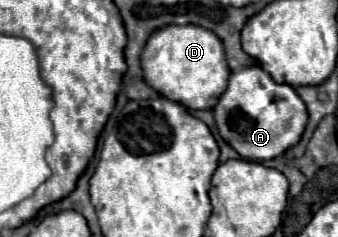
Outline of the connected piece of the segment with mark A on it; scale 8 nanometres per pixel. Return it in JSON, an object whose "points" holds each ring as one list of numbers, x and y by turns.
{"points":[[260,65,244,67,232,73,228,79,226,91,222,93,212,113,216,119,218,131,222,131,224,141,230,143,244,159,258,159,258,161,274,159,282,155,286,149,294,147,300,141,308,123,306,105,300,99,300,95,294,91,294,87,276,85,274,79]]}

